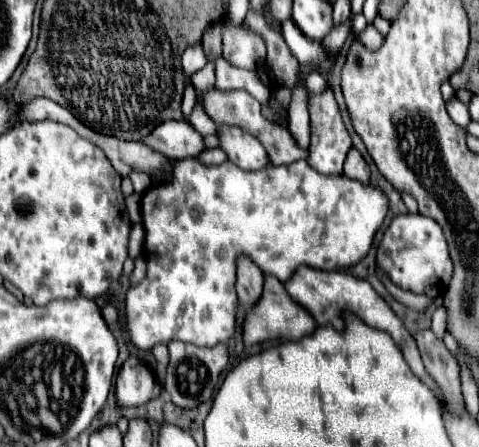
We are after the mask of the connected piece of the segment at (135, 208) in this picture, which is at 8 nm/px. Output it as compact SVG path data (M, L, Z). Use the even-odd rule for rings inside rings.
M132 193L130 197L126 197L126 207L128 207L128 213L130 213L130 221L132 223L142 221L142 215L140 215L140 199L142 199L140 193Z

